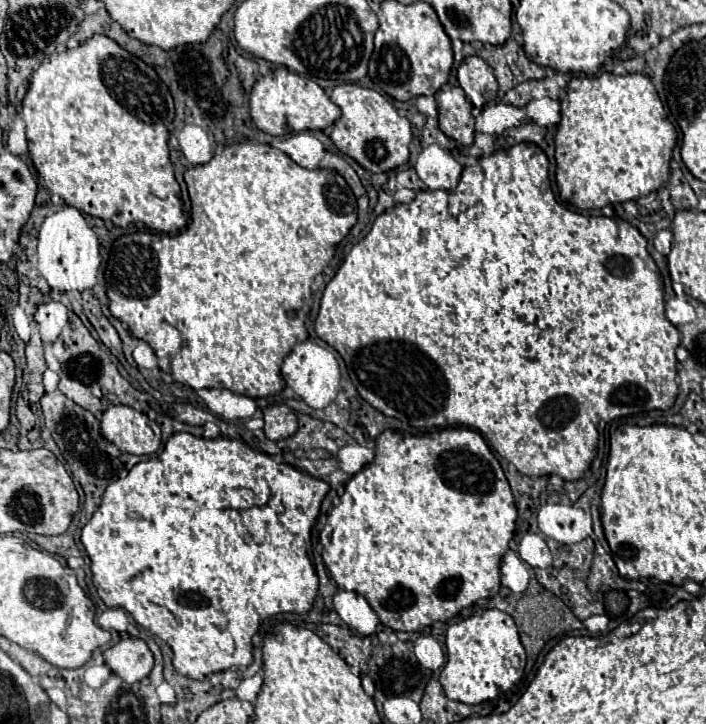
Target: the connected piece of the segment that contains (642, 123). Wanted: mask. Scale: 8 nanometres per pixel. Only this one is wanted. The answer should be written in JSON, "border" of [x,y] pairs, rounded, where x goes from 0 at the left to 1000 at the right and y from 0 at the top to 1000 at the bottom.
{"border":[[[850,102],[850,105],[827,105],[827,108],[813,108],[807,110],[805,122],[802,122],[802,135],[796,138],[796,166],[790,171],[790,182],[788,182],[788,251],[793,260],[793,273],[822,290],[839,290],[839,287],[856,287],[858,282],[873,282],[873,279],[887,279],[887,276],[901,276],[907,271],[915,271],[921,265],[935,262],[938,257],[943,257],[946,246],[949,246],[949,221],[952,221],[952,207],[960,196],[960,185],[958,177],[952,174],[952,169],[943,160],[943,152],[935,141],[935,133],[926,122],[926,116],[921,113],[918,105],[912,102],[887,102],[887,105],[870,105],[870,102]]]}

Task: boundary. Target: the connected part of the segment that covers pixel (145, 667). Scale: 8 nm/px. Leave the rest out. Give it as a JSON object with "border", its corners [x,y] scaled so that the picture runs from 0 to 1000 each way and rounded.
{"border":[[[176,878],[164,892],[147,901],[150,917],[178,942],[198,942],[218,923],[218,906],[204,884]]]}

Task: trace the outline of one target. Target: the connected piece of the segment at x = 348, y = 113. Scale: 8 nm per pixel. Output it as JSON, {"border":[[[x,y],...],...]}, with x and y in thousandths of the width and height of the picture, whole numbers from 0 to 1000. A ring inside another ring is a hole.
{"border":[[[482,116],[470,124],[467,135],[484,152],[467,185],[482,210],[493,213],[524,238],[550,238],[578,224],[578,202],[584,196],[581,169],[569,163],[541,130],[507,116]]]}

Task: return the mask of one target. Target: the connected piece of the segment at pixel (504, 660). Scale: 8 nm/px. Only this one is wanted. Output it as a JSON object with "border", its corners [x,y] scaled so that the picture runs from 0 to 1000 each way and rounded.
{"border":[[[697,840],[640,862],[632,873],[632,917],[623,928],[623,945],[637,967],[657,972],[697,967],[734,945],[742,923],[745,901],[728,856],[717,845]]]}

